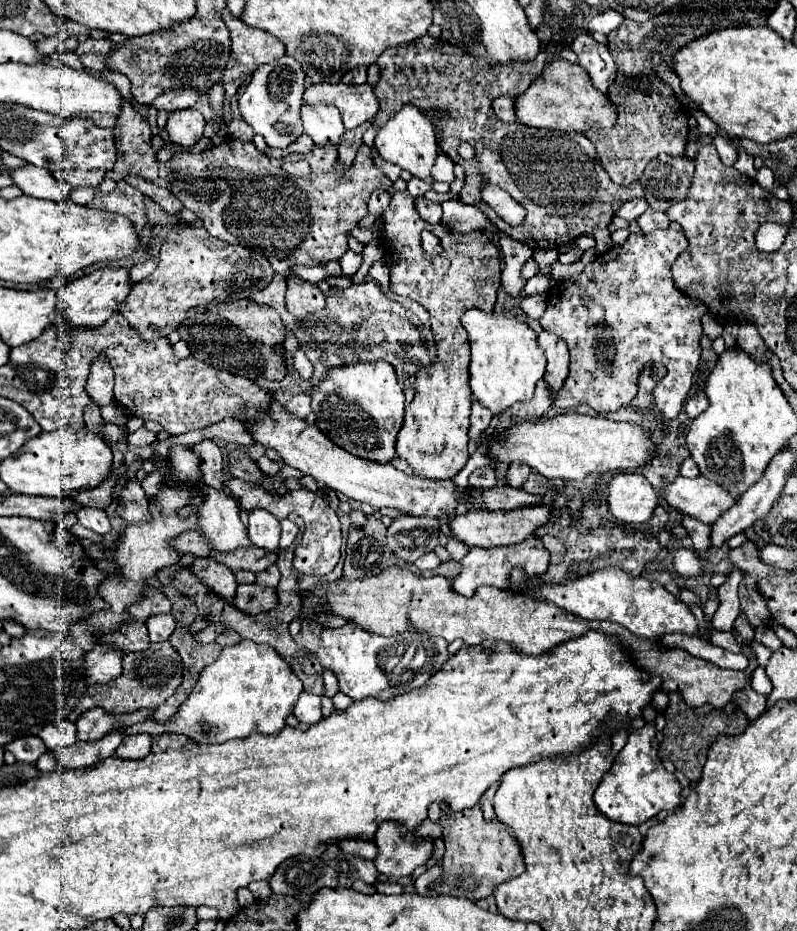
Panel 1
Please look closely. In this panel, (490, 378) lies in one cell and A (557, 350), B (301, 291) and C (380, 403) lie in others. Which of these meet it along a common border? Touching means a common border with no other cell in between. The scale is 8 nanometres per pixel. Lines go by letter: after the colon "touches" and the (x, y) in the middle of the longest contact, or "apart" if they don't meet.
A: touches (544, 354)
B: apart
C: apart

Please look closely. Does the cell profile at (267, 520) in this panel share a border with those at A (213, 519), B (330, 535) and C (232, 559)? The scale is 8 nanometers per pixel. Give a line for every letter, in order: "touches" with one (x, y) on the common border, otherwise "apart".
A: touches (248, 535)
B: touches (267, 511)
C: touches (264, 548)

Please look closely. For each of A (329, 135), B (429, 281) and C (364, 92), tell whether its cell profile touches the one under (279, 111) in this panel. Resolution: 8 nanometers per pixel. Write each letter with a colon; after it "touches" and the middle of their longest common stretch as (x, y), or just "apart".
A: touches (301, 118)
B: apart
C: touches (303, 94)

